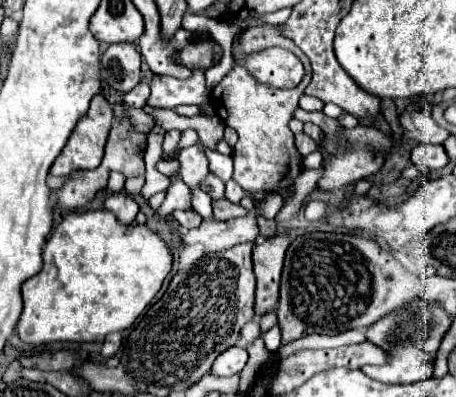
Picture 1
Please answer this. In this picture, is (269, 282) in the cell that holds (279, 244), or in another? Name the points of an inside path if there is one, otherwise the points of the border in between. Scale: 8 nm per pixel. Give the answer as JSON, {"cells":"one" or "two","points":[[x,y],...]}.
{"cells":"one","points":[[267,280]]}

